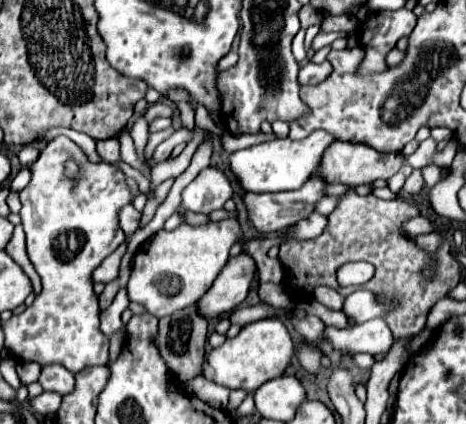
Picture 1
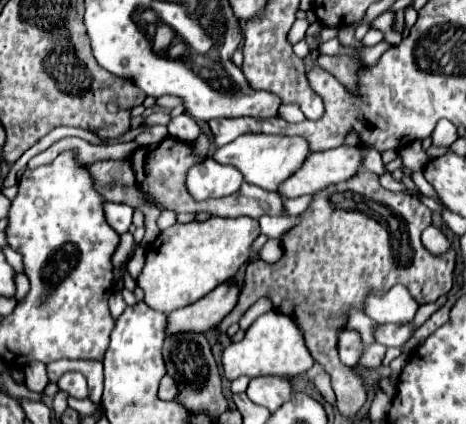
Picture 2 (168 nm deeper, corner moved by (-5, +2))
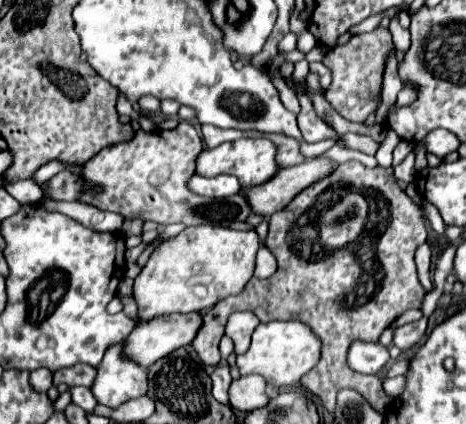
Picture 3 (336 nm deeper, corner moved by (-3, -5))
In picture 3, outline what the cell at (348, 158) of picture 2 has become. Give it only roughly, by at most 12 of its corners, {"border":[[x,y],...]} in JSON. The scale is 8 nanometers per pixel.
{"border":[[329,158],[281,168],[247,188],[253,214],[269,218],[335,164]]}

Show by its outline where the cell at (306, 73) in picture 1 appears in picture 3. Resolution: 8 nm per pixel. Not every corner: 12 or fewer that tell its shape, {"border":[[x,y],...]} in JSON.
{"border":[[389,28],[327,50],[329,104],[351,122],[379,106]]}

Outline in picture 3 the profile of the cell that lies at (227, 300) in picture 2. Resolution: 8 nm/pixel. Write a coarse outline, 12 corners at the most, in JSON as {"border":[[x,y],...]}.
{"border":[[197,312],[159,316],[123,340],[123,358],[143,368],[189,346]]}

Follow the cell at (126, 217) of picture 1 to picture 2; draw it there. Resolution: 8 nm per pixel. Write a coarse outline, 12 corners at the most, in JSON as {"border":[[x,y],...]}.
{"border":[[107,203],[107,221],[123,235],[129,231],[133,207]]}

